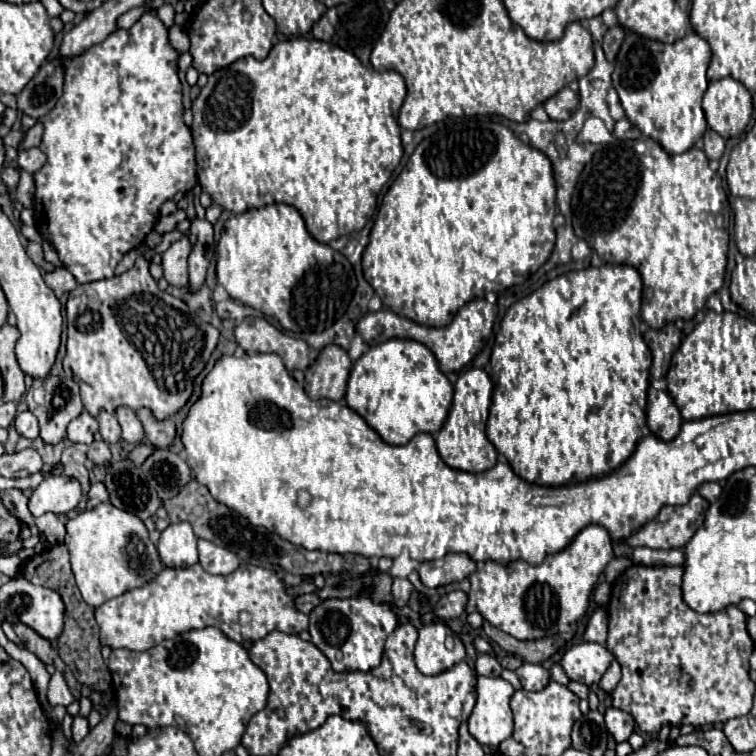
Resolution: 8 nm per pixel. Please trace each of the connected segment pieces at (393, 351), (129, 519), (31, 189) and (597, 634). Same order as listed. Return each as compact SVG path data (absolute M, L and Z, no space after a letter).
M389 339L369 347L367 353L353 363L345 401L383 441L405 445L417 433L437 433L441 429L453 401L453 385L423 343L413 339Z
M101 503L91 511L83 511L75 519L67 521L65 527L65 545L71 553L73 575L85 603L91 607L99 607L113 597L147 585L163 569L163 561L149 539L145 523L111 503Z
M19 169L20 180L17 186L17 201L25 208L33 208L33 198L35 192L35 183L33 175L23 169Z
M595 609L595 613L589 617L587 621L587 629L583 633L583 639L585 641L591 641L591 643L601 643L605 645L605 639L607 639L607 611L605 609Z

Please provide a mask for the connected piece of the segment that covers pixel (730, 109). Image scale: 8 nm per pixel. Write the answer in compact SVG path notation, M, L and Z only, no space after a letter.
M731 77L711 81L703 97L703 111L709 127L723 139L739 137L751 121L753 95Z

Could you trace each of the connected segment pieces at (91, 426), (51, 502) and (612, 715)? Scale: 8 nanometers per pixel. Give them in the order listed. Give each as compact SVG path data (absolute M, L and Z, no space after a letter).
M83 411L77 419L73 419L67 427L67 439L71 443L85 443L85 445L91 445L93 441L93 435L97 433L97 419L91 417L87 411Z
M53 475L47 477L31 495L29 499L29 511L33 515L43 515L47 511L59 515L73 511L83 497L81 485L73 477L65 475Z
M609 707L605 713L605 725L609 729L609 733L615 737L617 743L623 743L629 739L629 735L635 731L635 721L629 713Z

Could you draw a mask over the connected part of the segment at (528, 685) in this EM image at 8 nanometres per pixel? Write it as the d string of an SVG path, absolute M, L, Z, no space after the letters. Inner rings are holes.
M523 663L521 667L515 669L515 673L525 691L539 691L549 683L549 671L543 665Z

